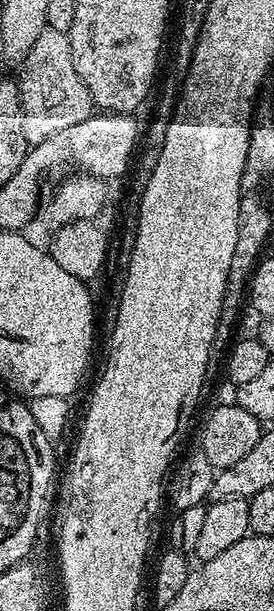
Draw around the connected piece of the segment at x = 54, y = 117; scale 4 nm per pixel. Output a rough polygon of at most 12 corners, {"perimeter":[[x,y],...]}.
{"perimeter":[[44,28],[18,76],[22,130],[46,141],[94,113],[67,34]]}

